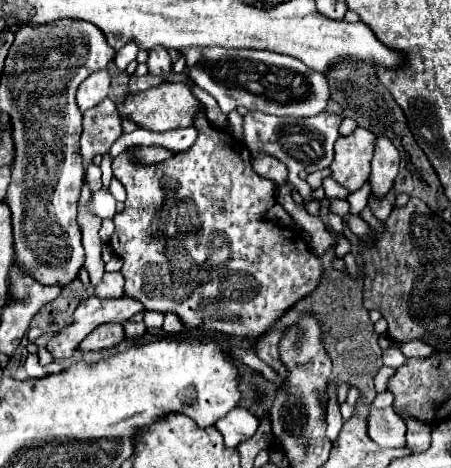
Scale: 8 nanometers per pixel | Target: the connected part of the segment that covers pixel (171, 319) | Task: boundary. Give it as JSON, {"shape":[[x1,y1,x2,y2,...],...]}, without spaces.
{"shape":[[168,313,166,319,164,319,164,327,162,329,168,331,168,333,180,333,182,331,180,317,176,317,176,313]]}

